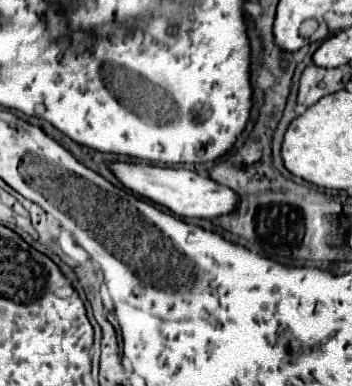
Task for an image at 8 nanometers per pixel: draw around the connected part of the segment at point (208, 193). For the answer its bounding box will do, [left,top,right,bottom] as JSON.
[109,162,239,218]

